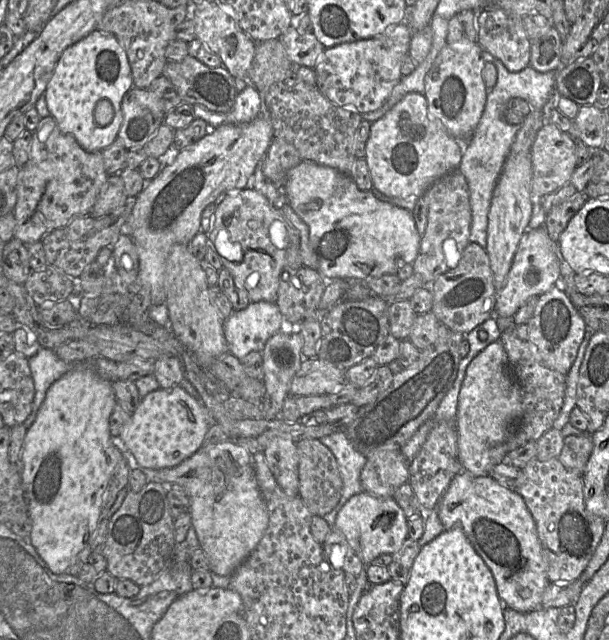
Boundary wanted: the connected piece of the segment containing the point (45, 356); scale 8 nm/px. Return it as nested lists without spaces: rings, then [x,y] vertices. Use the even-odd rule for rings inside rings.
[[[41,347],[34,356],[28,358],[28,361],[34,381],[35,393],[32,411],[23,423],[27,429],[35,421],[49,387],[74,366],[80,365],[70,364],[60,359],[55,350],[45,347]]]

